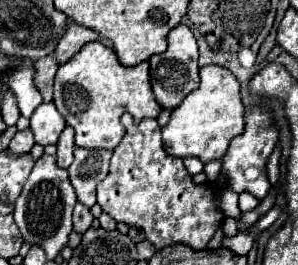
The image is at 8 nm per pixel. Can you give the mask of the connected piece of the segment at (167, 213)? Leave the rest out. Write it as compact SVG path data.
M128 115L124 125L126 135L112 151L110 171L98 185L98 203L102 211L116 221L140 227L156 249L168 247L172 243L186 243L192 249L206 249L222 223L222 215L214 203L212 187L196 185L182 159L168 157L164 153L160 125L156 119L134 123L134 119Z

